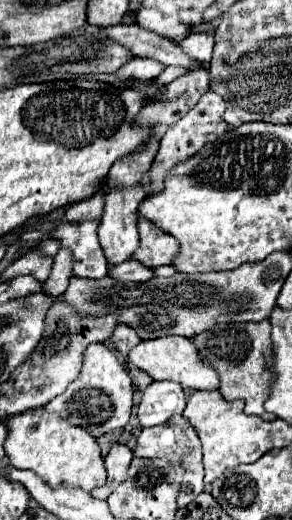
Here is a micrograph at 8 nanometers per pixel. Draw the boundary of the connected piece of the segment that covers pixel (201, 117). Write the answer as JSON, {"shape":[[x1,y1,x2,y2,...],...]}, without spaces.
{"shape":[[208,90,200,98,200,102,182,120,178,120,174,126,168,126,168,130,164,132,164,136,160,140,160,150,158,150,156,162,150,168,150,190,148,190,148,194,156,194,158,190,162,190,162,182,164,182,166,174,174,166,178,166,178,162,186,162,186,158,198,154,198,150,202,150,202,146,206,146,206,142,216,142,216,138,228,130,228,124,224,122,224,110,226,110,224,98]]}

